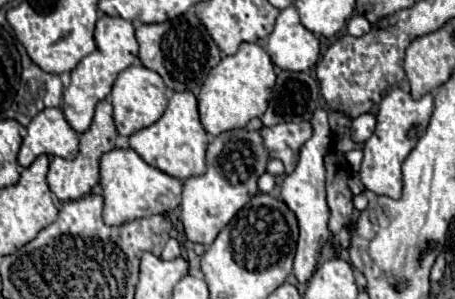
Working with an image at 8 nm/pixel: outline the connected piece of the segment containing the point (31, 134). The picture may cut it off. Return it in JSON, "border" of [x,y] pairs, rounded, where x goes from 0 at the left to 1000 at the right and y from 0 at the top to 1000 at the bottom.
{"border":[[[116,358],[86,371],[68,398],[37,538],[46,559],[64,559],[86,518],[165,532],[169,512],[174,512],[174,452],[147,411],[138,371]]]}

